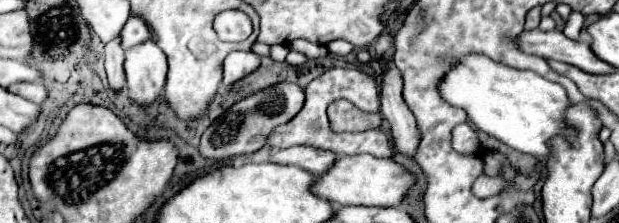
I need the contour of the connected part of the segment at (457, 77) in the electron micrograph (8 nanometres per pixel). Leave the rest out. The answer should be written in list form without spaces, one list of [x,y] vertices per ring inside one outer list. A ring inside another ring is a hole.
[[[471,54],[447,72],[441,80],[439,92],[449,104],[467,110],[469,122],[477,130],[497,138],[513,150],[531,154],[537,160],[537,166],[547,164],[551,156],[551,138],[563,136],[571,146],[575,146],[577,130],[565,118],[567,108],[571,106],[567,90],[531,70],[515,70],[493,62],[487,56]]]

